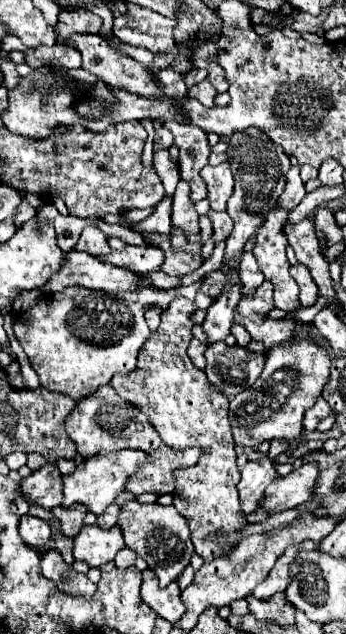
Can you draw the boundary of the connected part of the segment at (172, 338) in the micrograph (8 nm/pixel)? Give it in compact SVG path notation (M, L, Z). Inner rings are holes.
M176 297L162 313L158 331L152 333L150 339L142 345L142 351L138 351L138 363L134 371L128 375L114 375L110 385L120 397L146 413L166 445L174 449L198 447L204 451L198 467L174 473L174 507L182 517L186 517L194 551L204 561L210 561L240 543L236 531L244 527L246 521L236 489L240 473L236 467L234 439L228 423L228 399L212 391L206 373L196 369L186 353L188 343L192 341L194 323L190 315L194 311L194 301Z

